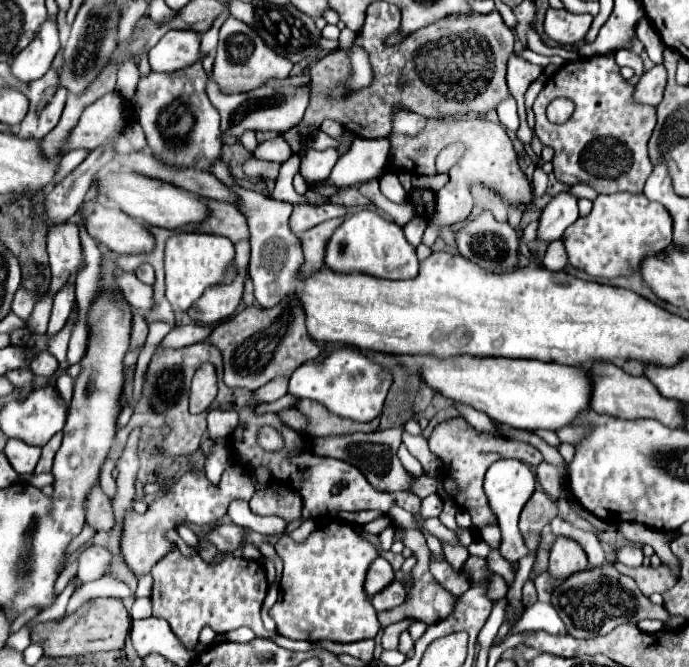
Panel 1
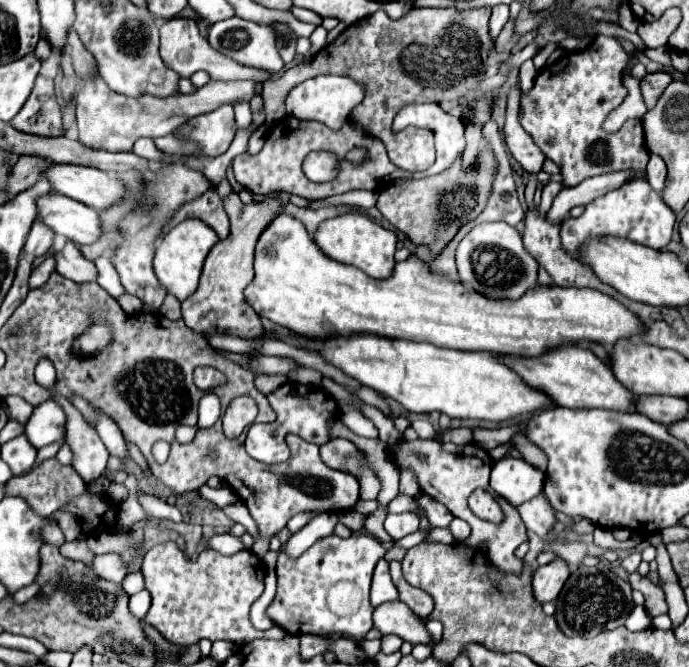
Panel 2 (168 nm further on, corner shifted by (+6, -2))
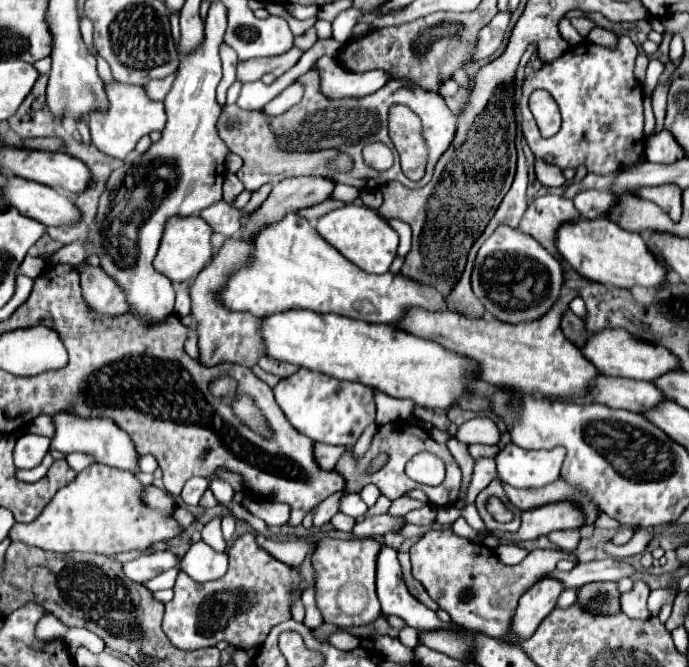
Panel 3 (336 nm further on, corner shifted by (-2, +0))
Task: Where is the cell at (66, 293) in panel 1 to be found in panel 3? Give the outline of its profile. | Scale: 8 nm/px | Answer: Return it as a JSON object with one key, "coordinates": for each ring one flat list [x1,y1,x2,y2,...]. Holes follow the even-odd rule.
{"coordinates":[[69,454,65,460,67,460,67,464,69,464,69,466,71,466,71,468,73,468,77,473,85,470,87,466,95,464,95,462,93,462,93,458,91,458,91,456,87,456,87,454]]}

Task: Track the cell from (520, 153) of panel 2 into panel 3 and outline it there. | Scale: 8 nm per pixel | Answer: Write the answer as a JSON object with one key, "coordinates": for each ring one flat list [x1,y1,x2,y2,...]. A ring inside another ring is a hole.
{"coordinates":[[535,158,535,174,543,186,563,186,565,184,563,172,557,170,557,166,553,166,541,158]]}

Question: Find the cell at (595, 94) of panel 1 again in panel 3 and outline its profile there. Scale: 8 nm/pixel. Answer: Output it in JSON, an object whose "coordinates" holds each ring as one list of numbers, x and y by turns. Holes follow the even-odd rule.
{"coordinates":[[619,36,617,44,613,48,609,46,601,46,601,44,593,44,593,42,581,42,579,46,571,46,561,58,547,62,541,66,541,70,537,70,535,74,531,74,529,78,525,78,523,82,523,96,519,102,519,110,521,110,521,128,523,128,523,136,527,138,529,148,533,150,535,156,557,164,561,170,565,168,577,168,577,166,585,166,587,172,595,172,595,174,609,174,627,166,633,166,641,160,645,160,645,132,643,132,643,86,635,80,633,76,633,66,635,66,635,58,637,58,639,50,633,44,633,40,629,36],[533,90,547,90,555,102,559,104,561,116,563,116,563,124,561,130,551,136,551,138,541,138,537,122,527,106,529,94],[609,124,611,130,603,132,601,126]]}

